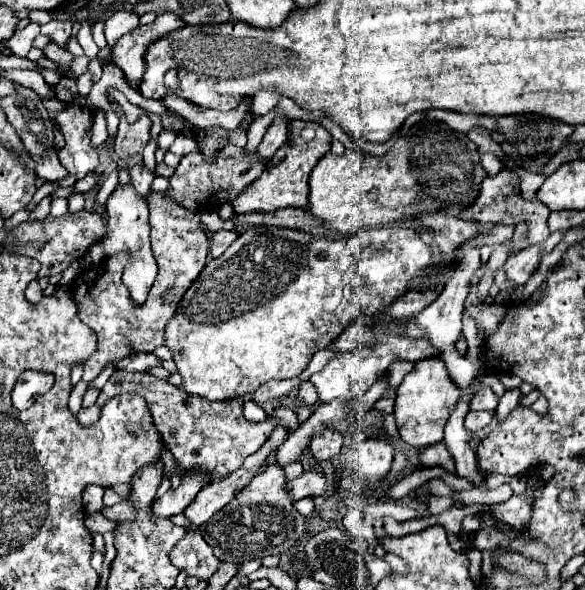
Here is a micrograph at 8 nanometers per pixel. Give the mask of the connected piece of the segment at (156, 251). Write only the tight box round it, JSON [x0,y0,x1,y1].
[73,193,207,383]

